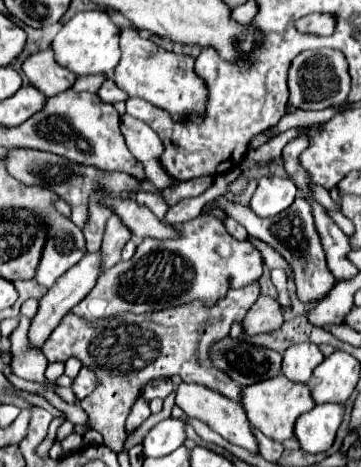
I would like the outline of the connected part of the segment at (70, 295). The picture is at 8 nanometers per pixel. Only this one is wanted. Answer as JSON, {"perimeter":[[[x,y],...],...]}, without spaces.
{"perimeter":[[[100,253],[94,255],[86,255],[80,263],[76,263],[70,271],[66,271],[66,275],[62,275],[62,279],[58,279],[58,283],[54,283],[54,287],[48,289],[48,293],[40,299],[40,307],[36,317],[32,319],[30,325],[30,343],[42,347],[42,343],[48,339],[50,331],[54,331],[54,327],[62,321],[62,317],[78,303],[84,299],[84,295],[94,287],[96,279],[100,275]]]}

